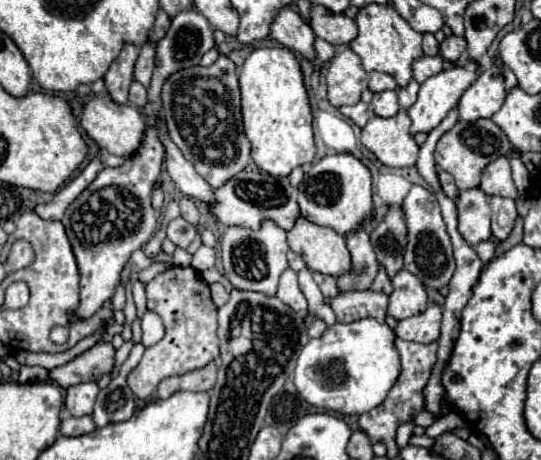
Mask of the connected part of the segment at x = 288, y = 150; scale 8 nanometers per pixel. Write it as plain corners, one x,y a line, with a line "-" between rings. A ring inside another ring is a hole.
256,48
240,72
244,134
252,144
252,160
270,176
288,176
294,168
312,162
316,154
312,108
304,74
296,54
288,48

